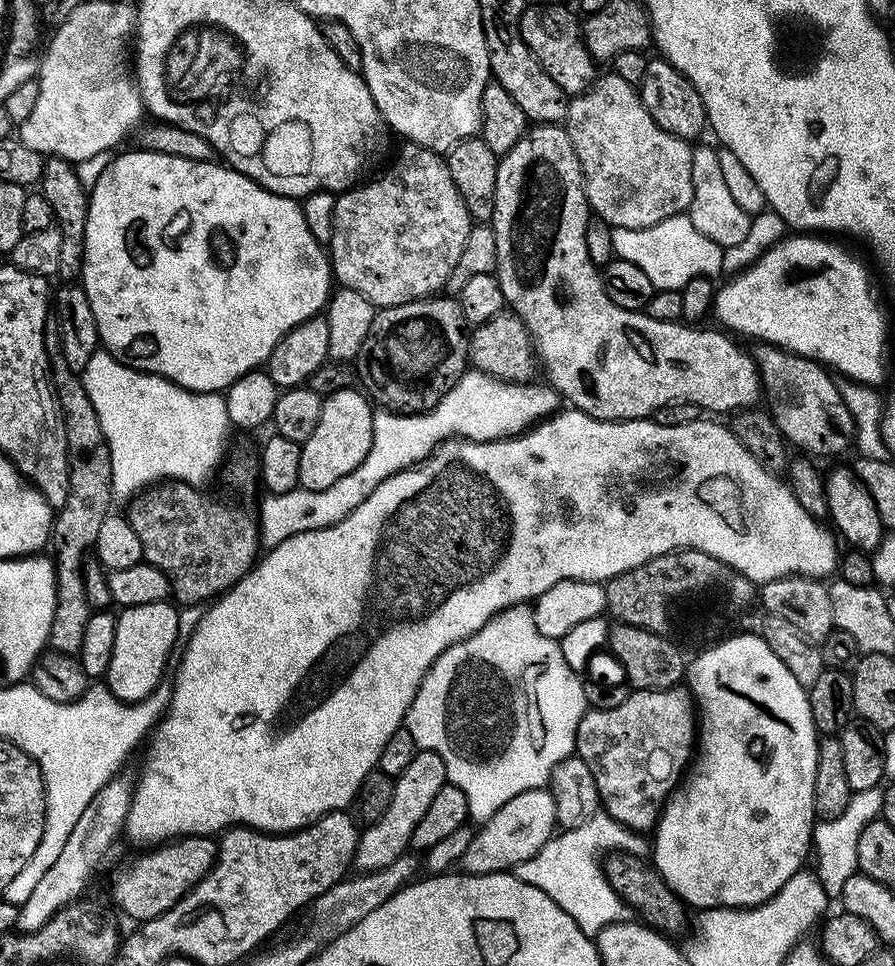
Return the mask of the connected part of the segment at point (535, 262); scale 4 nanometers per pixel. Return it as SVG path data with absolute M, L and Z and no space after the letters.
M537 124L529 127L509 152L499 157L499 162L494 190L494 210L490 221L494 238L498 238L498 262L494 275L501 286L505 305L524 323L532 339L532 347L536 350L539 367L548 375L547 383L557 396L567 403L569 400L572 403L569 405L575 411L584 412L596 420L647 420L655 417L656 411L667 404L695 404L697 408L708 414L716 414L712 412L736 414L741 409L751 409L761 403L760 369L757 368L755 359L749 353L747 356L732 341L735 339L727 331L715 332L712 328L700 328L704 326L693 326L688 322L658 322L658 318L650 318L643 310L638 312L622 310L614 306L614 302L610 302L610 294L606 294L604 289L601 269L594 262L590 262L590 253L586 250L586 226L590 219L590 209L588 195L584 192L584 171L578 162L578 154L574 150L572 140L563 127L554 124Z

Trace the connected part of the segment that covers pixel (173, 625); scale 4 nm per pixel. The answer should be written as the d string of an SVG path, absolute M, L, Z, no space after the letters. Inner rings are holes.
M168 600L119 609L114 630L114 654L110 654L106 687L123 704L137 704L161 687L160 679L168 668L168 659L180 636L180 616L176 611L177 605Z

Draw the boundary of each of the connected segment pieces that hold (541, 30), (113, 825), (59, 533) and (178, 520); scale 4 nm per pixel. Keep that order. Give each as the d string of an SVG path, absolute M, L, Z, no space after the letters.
M533 3L522 14L520 19L520 37L522 42L534 54L534 58L562 86L568 97L580 96L587 92L598 79L597 61L592 59L588 48L584 44L584 33L577 13L564 4L536 4Z
M120 774L109 780L106 786L102 786L102 790L98 790L90 806L82 810L82 818L78 818L74 830L70 830L70 838L66 838L66 846L62 846L62 854L58 854L54 866L50 866L50 870L42 874L38 883L29 887L28 897L25 898L24 905L19 905L16 914L16 932L38 930L58 910L83 897L80 895L83 894L84 887L91 882L96 867L103 862L104 855L112 848L112 843L118 838L121 839L126 814L132 805L133 787L133 781L128 781L124 774Z
M50 318L46 322L43 345L46 346L53 395L56 397L61 419L64 421L70 478L67 501L64 507L57 511L53 523L52 560L56 565L56 604L48 642L53 651L62 655L76 656L81 650L83 631L92 613L86 600L82 566L89 552L95 547L99 527L112 510L110 504L112 500L114 501L113 464L108 444L102 434L101 422L86 394L83 379L70 370L64 358L61 334L55 318Z
M184 486L173 488L176 489L172 492L172 500L176 504L167 504L162 493L148 490L131 501L132 509L127 509L127 518L138 534L139 541L142 542L143 563L152 564L153 567L162 570L162 574L168 576L170 596L177 605L200 604L208 599L211 601L235 586L257 564L262 552L257 513L253 509L251 512L248 508L227 508L224 504L214 505L212 512L199 512L196 508L188 509L186 505L180 503L187 498L189 489Z

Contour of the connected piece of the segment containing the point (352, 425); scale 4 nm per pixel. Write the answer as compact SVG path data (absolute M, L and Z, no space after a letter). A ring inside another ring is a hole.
M340 388L329 396L323 397L322 414L318 414L318 426L314 426L314 434L300 450L300 482L299 487L306 490L326 490L326 486L334 486L338 478L346 478L366 458L372 441L372 417L374 408L371 408L369 397L363 391L355 392L352 388Z

